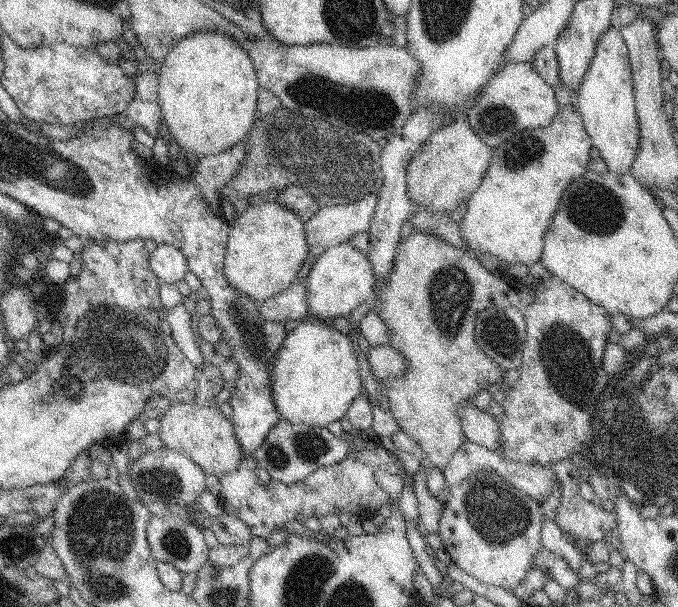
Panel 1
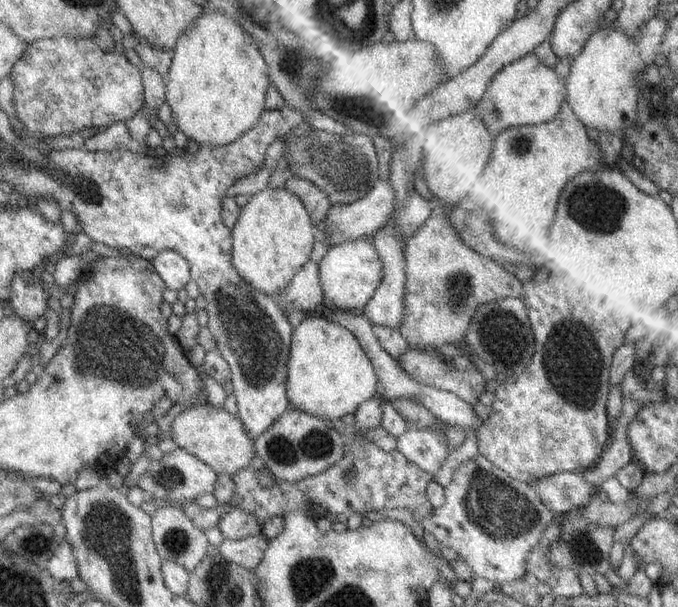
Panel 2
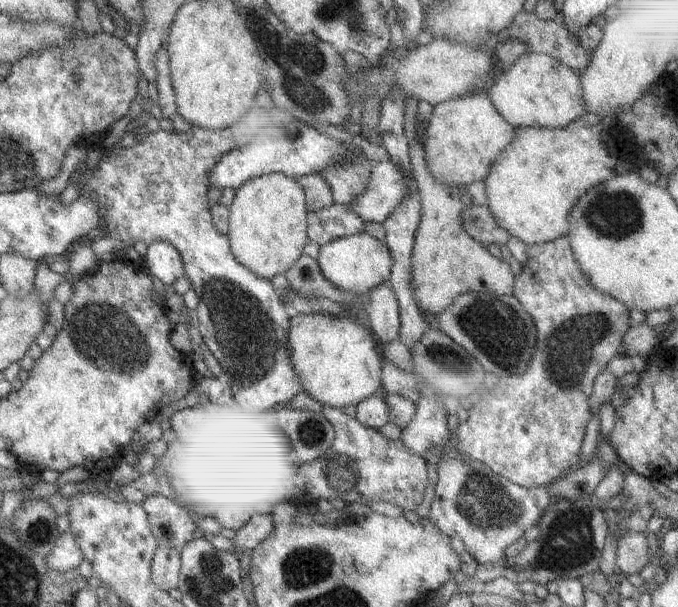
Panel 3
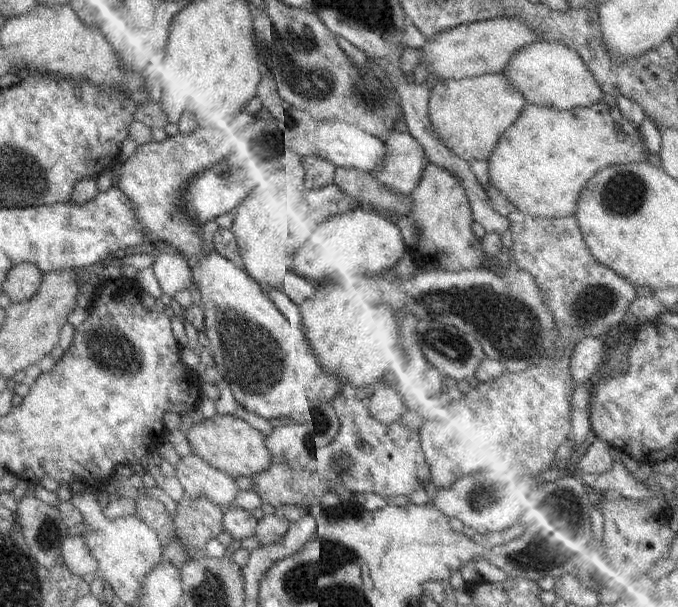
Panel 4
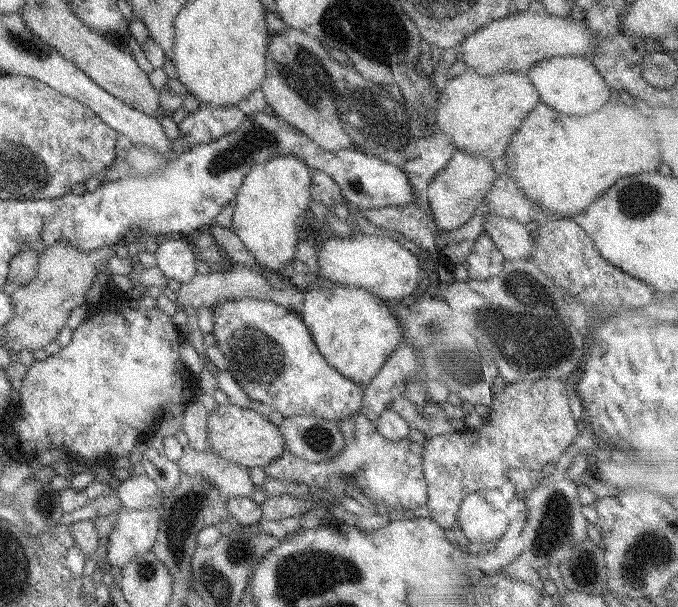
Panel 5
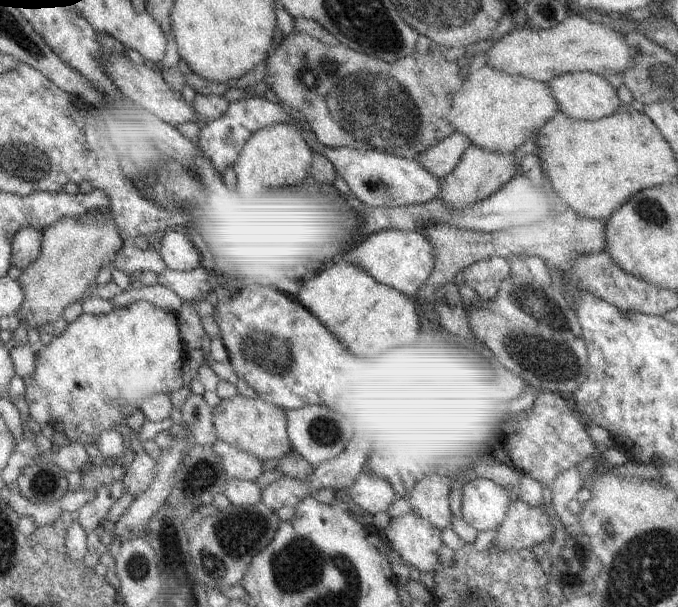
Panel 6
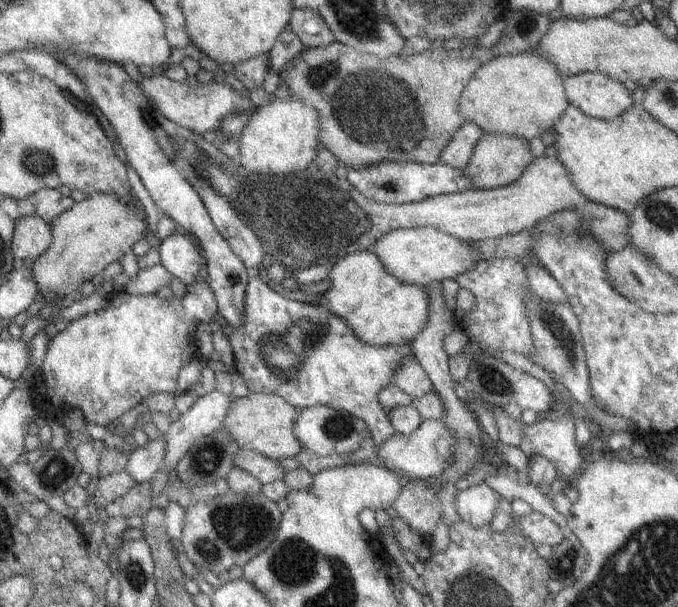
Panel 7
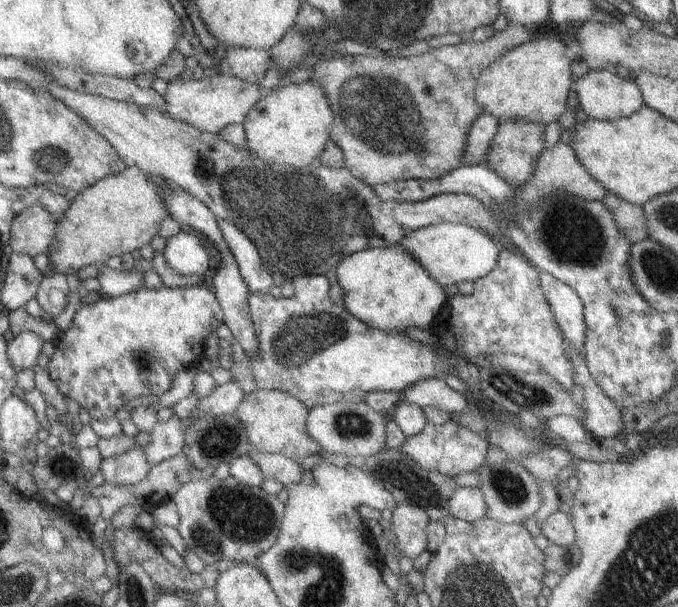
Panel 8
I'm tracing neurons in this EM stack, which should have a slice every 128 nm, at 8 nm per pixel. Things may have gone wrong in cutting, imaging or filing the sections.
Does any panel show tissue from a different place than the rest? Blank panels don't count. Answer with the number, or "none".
none

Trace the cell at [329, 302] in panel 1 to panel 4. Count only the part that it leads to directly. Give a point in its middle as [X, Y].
[359, 243]

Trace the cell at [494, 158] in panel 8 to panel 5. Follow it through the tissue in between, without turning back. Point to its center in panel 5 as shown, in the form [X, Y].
[453, 193]

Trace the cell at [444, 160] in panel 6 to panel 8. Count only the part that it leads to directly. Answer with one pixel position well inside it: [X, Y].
[479, 138]

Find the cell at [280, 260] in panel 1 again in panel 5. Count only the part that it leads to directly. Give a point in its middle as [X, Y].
[268, 208]

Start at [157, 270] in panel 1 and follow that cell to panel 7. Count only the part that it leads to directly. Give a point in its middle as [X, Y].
[180, 255]

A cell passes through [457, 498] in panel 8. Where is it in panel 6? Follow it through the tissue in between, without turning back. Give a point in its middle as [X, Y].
[483, 502]

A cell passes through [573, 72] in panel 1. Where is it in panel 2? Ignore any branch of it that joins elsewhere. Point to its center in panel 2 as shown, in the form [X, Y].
[577, 22]

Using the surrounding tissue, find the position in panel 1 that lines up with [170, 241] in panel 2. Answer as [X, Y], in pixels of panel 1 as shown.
[165, 237]

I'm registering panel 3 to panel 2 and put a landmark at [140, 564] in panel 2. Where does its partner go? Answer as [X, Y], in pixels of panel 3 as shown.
[135, 560]

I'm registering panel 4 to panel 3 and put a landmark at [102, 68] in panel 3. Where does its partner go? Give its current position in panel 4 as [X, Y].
[106, 84]

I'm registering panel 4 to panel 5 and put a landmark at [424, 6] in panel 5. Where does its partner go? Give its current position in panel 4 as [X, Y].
[422, 0]

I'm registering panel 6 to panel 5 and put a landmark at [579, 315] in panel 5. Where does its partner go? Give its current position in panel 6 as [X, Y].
[581, 324]

